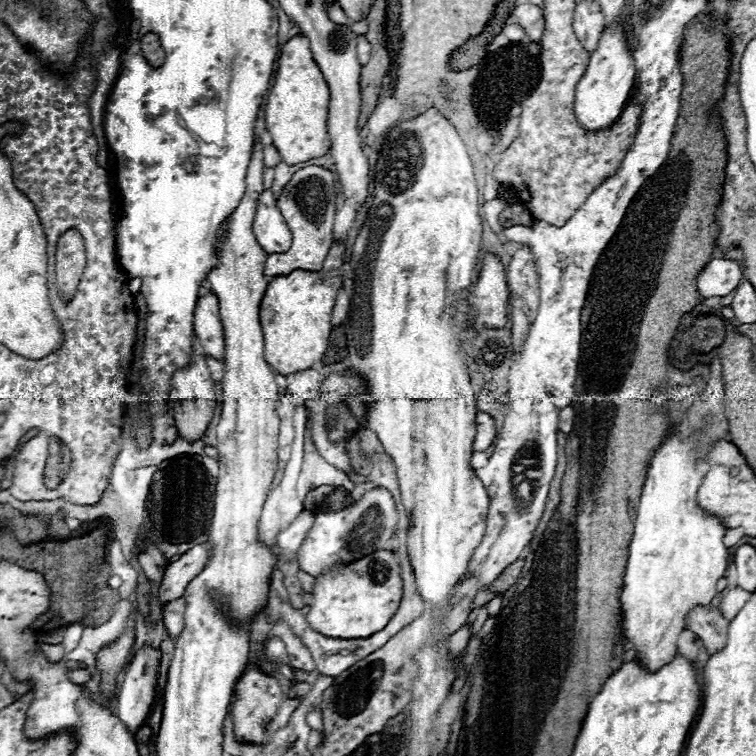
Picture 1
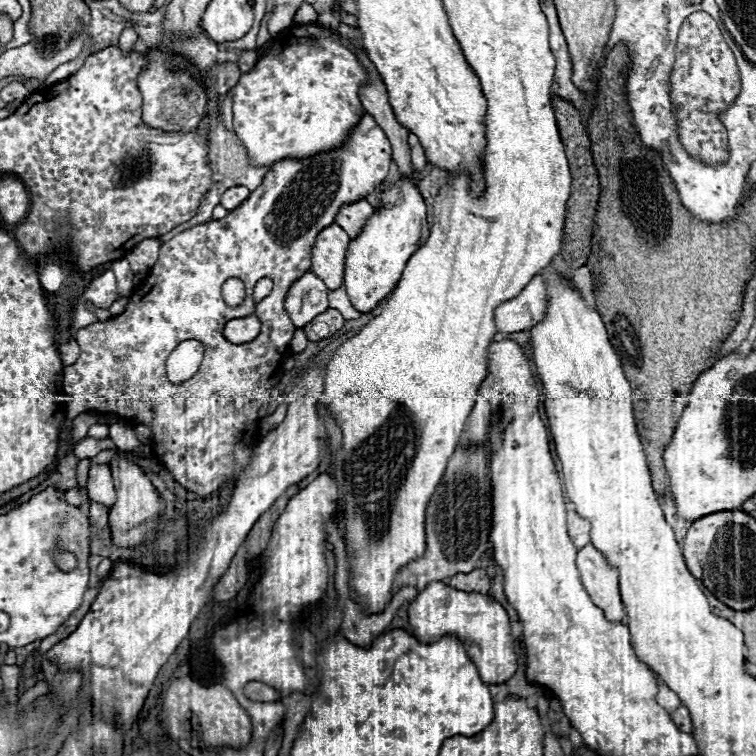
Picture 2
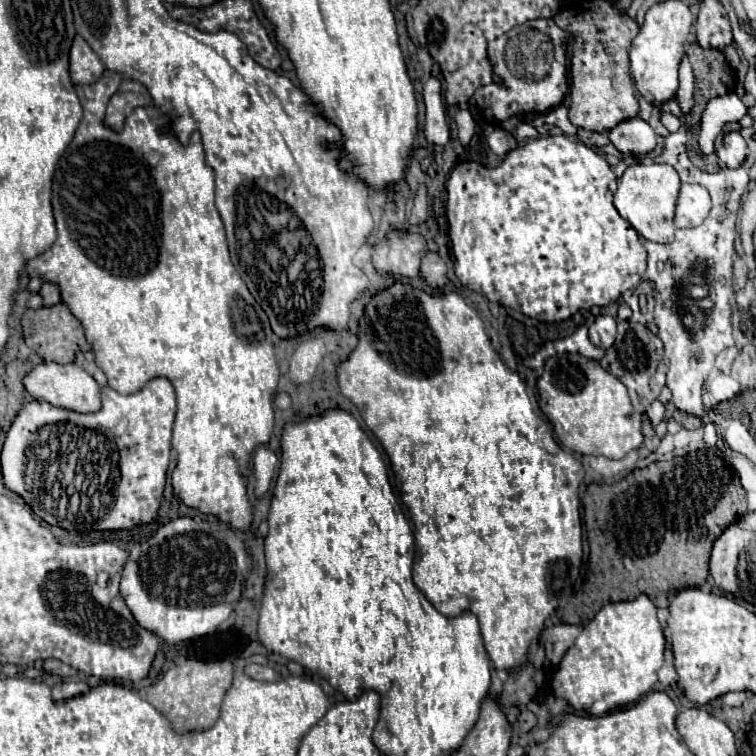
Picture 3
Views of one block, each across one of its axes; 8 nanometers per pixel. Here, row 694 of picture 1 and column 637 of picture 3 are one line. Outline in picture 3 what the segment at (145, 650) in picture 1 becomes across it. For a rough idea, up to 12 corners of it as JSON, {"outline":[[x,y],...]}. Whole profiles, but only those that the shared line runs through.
{"outline":[[642,118],[620,122],[608,132],[622,154],[644,156],[656,134]]}

